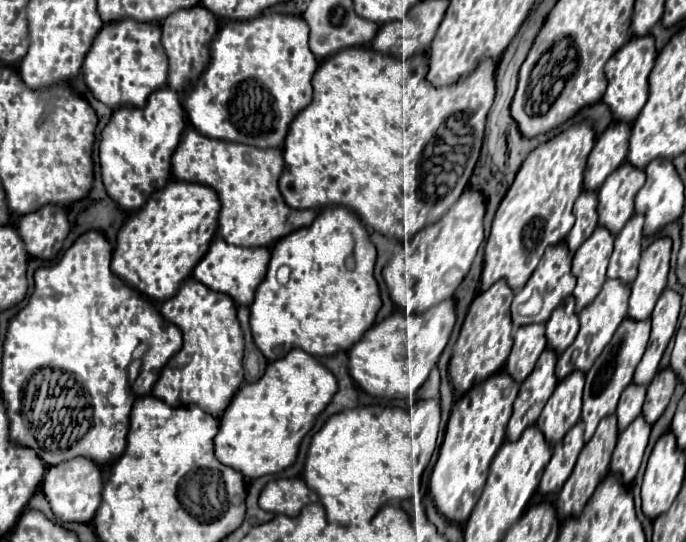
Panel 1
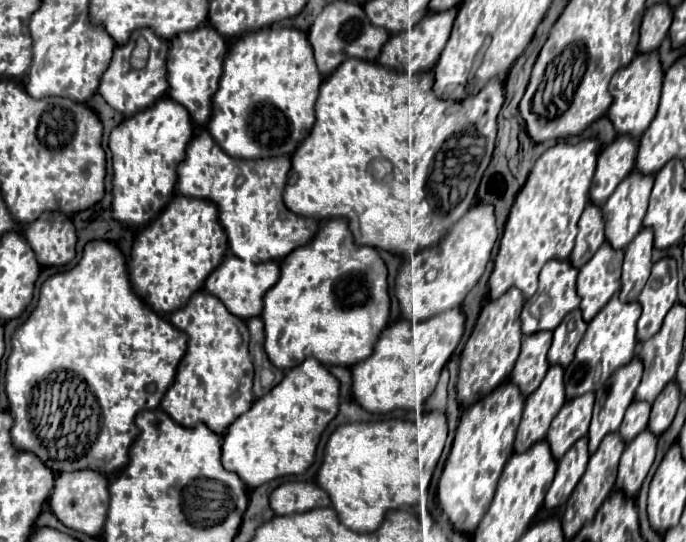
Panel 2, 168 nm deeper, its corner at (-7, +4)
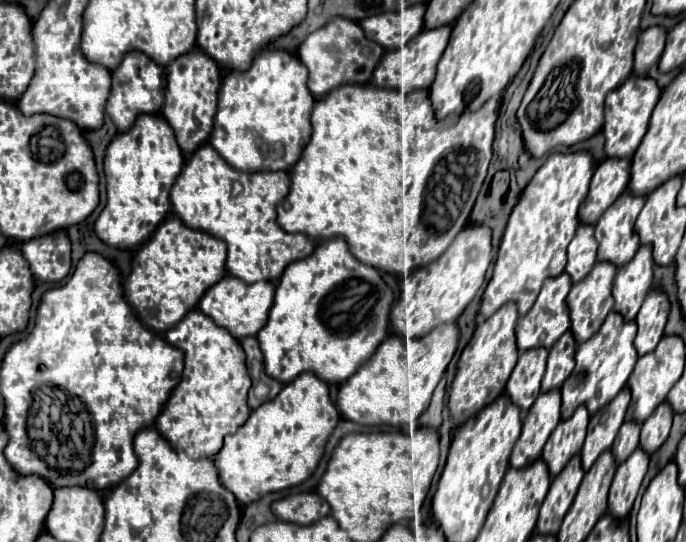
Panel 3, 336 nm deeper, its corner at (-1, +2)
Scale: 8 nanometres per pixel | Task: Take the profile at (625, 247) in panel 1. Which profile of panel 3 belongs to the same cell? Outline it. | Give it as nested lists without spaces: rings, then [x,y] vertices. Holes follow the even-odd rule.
[[[641,245],[637,255],[617,271],[613,283],[613,297],[615,297],[613,309],[621,313],[625,321],[633,321],[651,283],[653,283],[651,247]]]

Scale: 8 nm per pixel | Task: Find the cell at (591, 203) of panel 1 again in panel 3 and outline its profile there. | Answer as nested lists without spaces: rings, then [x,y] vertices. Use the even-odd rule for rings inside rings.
[[[581,223],[577,233],[567,249],[567,267],[565,271],[571,275],[573,283],[581,281],[597,261],[597,241],[593,237],[593,225]]]

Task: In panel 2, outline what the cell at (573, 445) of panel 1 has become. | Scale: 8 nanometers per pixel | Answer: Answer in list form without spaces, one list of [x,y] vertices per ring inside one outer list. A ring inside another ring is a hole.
[[[583,437],[557,463],[555,481],[553,481],[553,485],[549,487],[549,491],[545,495],[545,509],[555,509],[555,507],[563,505],[569,499],[571,491],[575,489],[581,475],[585,473],[587,461],[589,461],[587,437]]]

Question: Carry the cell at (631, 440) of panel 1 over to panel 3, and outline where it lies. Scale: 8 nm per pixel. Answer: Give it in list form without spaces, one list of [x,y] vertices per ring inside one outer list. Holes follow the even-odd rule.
[[[637,447],[619,467],[608,493],[608,512],[613,517],[627,517],[647,473],[649,455]]]

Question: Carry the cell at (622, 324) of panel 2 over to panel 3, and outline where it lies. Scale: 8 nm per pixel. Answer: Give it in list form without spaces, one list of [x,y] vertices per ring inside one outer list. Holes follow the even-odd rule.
[[[611,311],[607,319],[603,321],[603,325],[599,327],[599,331],[585,343],[579,343],[575,353],[575,369],[561,385],[561,395],[563,395],[561,417],[563,419],[569,419],[569,415],[573,415],[573,411],[579,405],[585,405],[589,413],[595,413],[599,407],[609,403],[625,387],[633,371],[633,365],[637,363],[637,357],[639,357],[633,347],[635,333],[637,333],[635,321],[625,321],[617,311]]]

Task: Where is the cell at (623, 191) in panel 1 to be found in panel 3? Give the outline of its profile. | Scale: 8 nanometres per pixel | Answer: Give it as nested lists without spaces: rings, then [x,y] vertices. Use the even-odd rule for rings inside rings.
[[[625,189],[617,201],[599,217],[595,225],[595,239],[599,243],[597,259],[611,261],[613,265],[625,265],[637,251],[639,235],[635,231],[635,219],[645,203],[645,197],[633,195]]]

